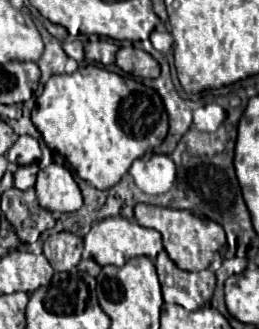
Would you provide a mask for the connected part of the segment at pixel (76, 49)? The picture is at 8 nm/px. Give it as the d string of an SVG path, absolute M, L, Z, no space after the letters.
M74 40L74 42L64 42L64 52L74 58L76 62L81 62L84 60L84 50L82 50L82 42L80 40Z

